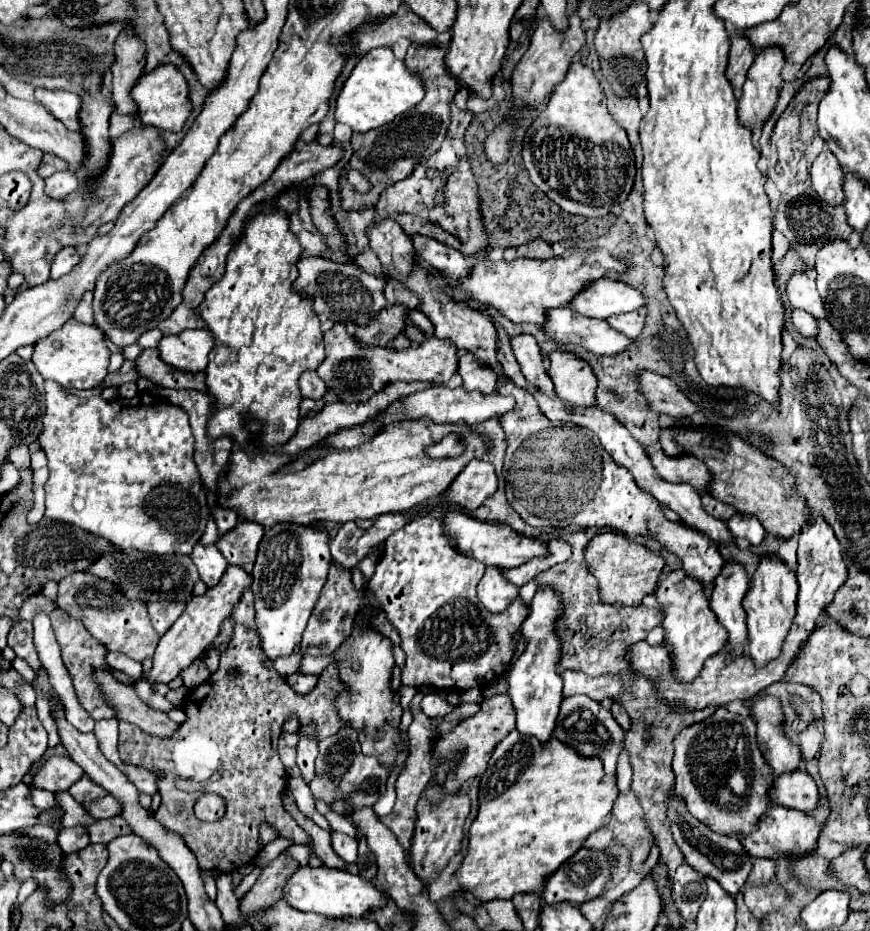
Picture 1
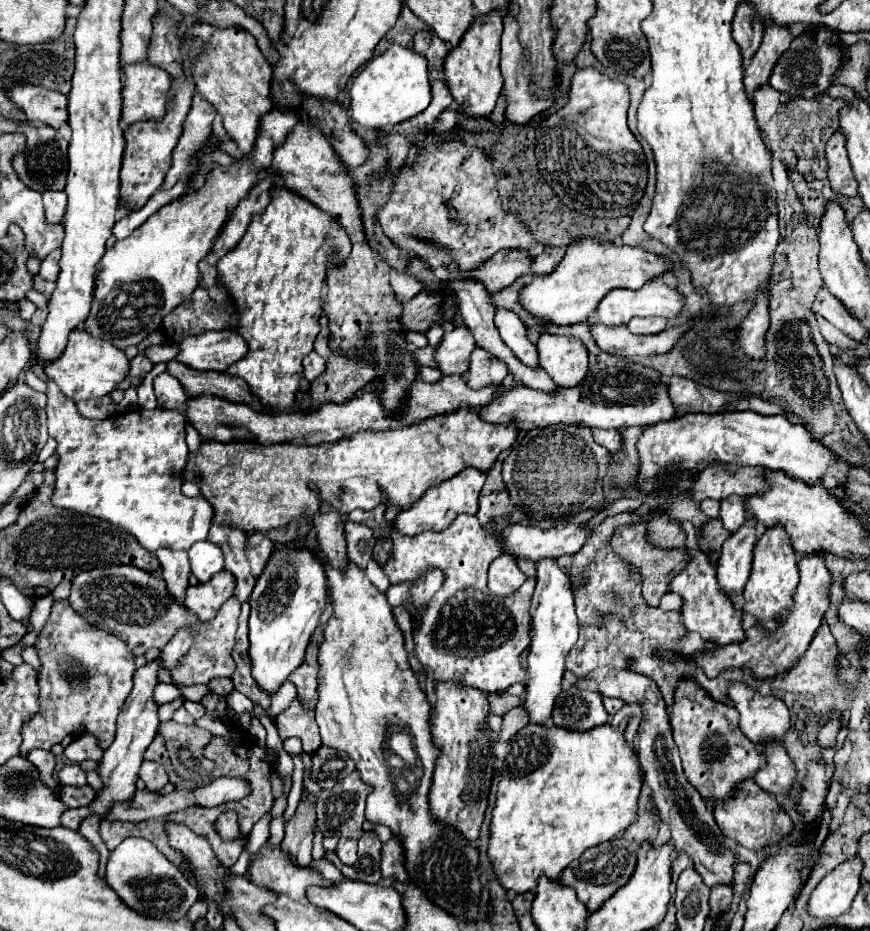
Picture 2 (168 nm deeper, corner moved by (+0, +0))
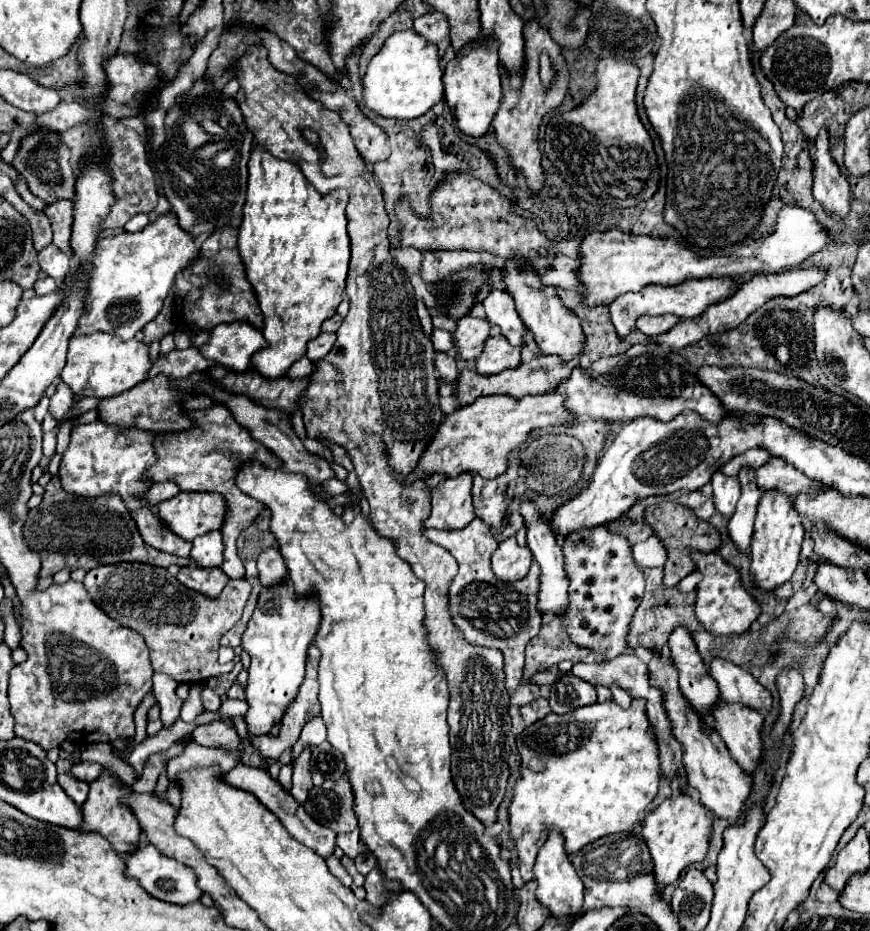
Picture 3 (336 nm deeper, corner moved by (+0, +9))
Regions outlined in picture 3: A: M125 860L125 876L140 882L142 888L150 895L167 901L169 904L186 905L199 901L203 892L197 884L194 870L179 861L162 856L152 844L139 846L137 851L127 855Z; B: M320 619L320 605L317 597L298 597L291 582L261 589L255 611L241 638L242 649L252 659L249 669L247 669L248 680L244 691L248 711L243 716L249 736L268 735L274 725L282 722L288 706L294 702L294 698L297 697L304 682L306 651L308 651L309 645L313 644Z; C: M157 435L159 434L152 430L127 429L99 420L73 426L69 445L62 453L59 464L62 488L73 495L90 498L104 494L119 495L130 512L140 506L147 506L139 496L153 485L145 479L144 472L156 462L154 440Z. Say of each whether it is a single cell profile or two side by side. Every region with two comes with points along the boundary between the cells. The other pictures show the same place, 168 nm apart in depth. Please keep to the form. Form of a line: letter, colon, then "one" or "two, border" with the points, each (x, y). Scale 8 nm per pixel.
A: one
B: one
C: one

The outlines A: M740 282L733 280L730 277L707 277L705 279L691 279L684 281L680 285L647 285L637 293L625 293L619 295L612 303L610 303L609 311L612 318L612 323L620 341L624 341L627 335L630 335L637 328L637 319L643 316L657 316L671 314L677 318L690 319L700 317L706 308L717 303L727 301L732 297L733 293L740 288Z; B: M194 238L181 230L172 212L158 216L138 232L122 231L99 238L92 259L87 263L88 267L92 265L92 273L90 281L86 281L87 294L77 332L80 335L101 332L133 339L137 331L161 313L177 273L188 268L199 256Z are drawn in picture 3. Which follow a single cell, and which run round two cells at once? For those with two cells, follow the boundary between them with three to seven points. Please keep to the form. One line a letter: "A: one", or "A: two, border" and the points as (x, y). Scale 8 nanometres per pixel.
A: one
B: one

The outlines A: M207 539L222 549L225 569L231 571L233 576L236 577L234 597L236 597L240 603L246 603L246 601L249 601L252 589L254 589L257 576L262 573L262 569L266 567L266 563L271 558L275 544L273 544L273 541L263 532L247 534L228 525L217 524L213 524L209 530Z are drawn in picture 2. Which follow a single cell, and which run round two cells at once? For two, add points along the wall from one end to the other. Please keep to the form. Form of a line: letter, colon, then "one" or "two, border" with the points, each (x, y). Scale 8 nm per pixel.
A: two, border (248, 534), (244, 550), (247, 555), (250, 571), (256, 577)

